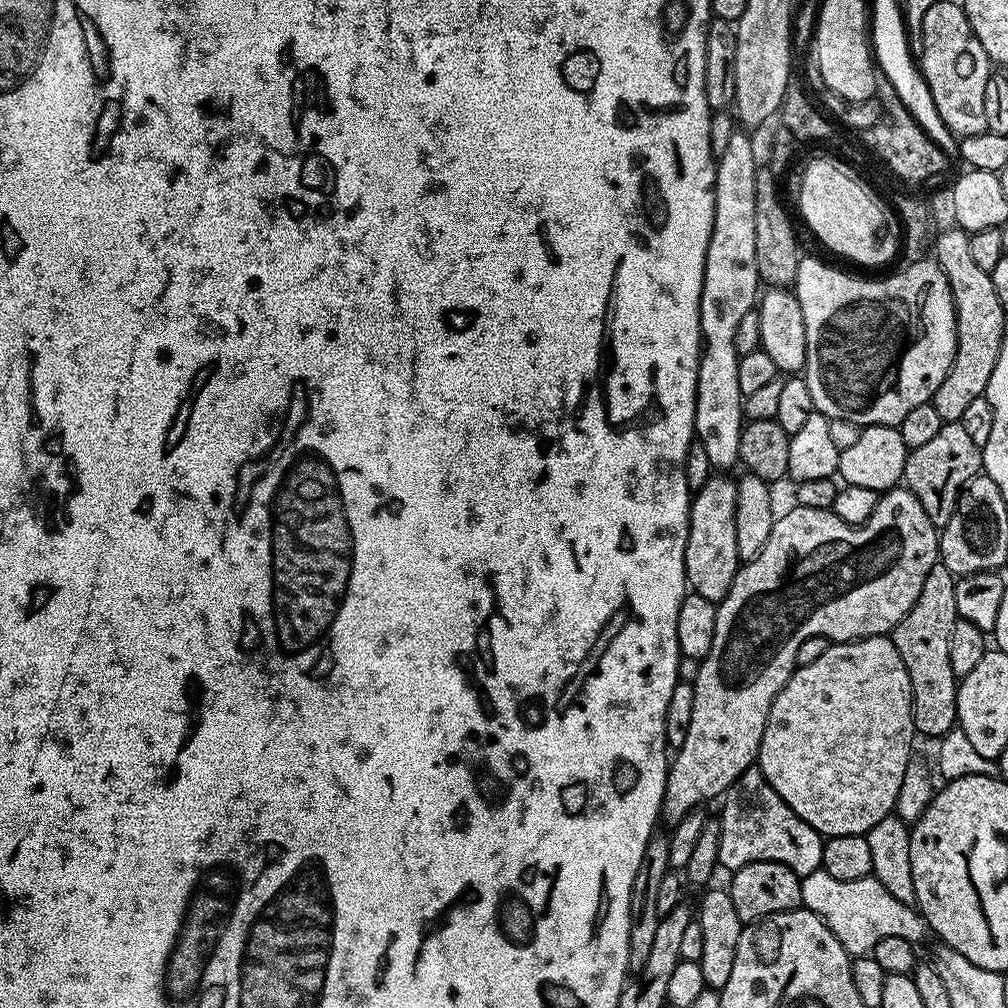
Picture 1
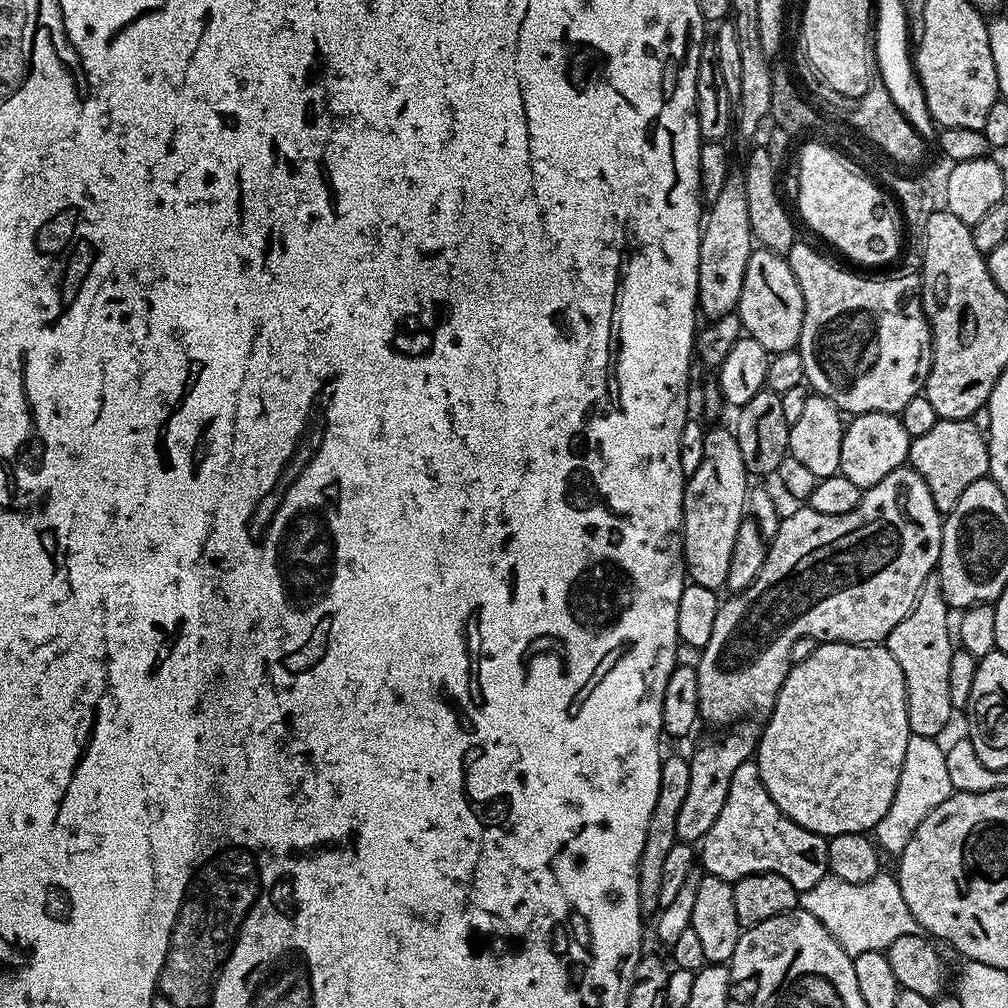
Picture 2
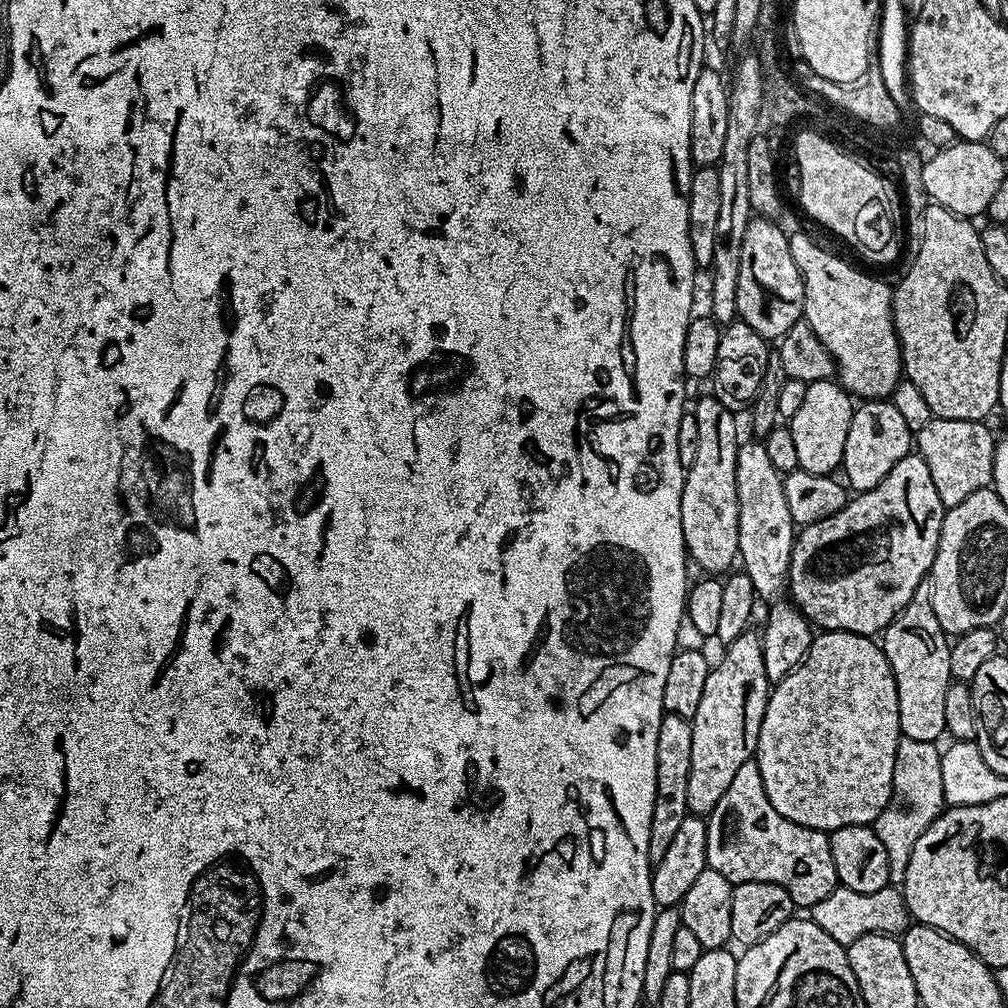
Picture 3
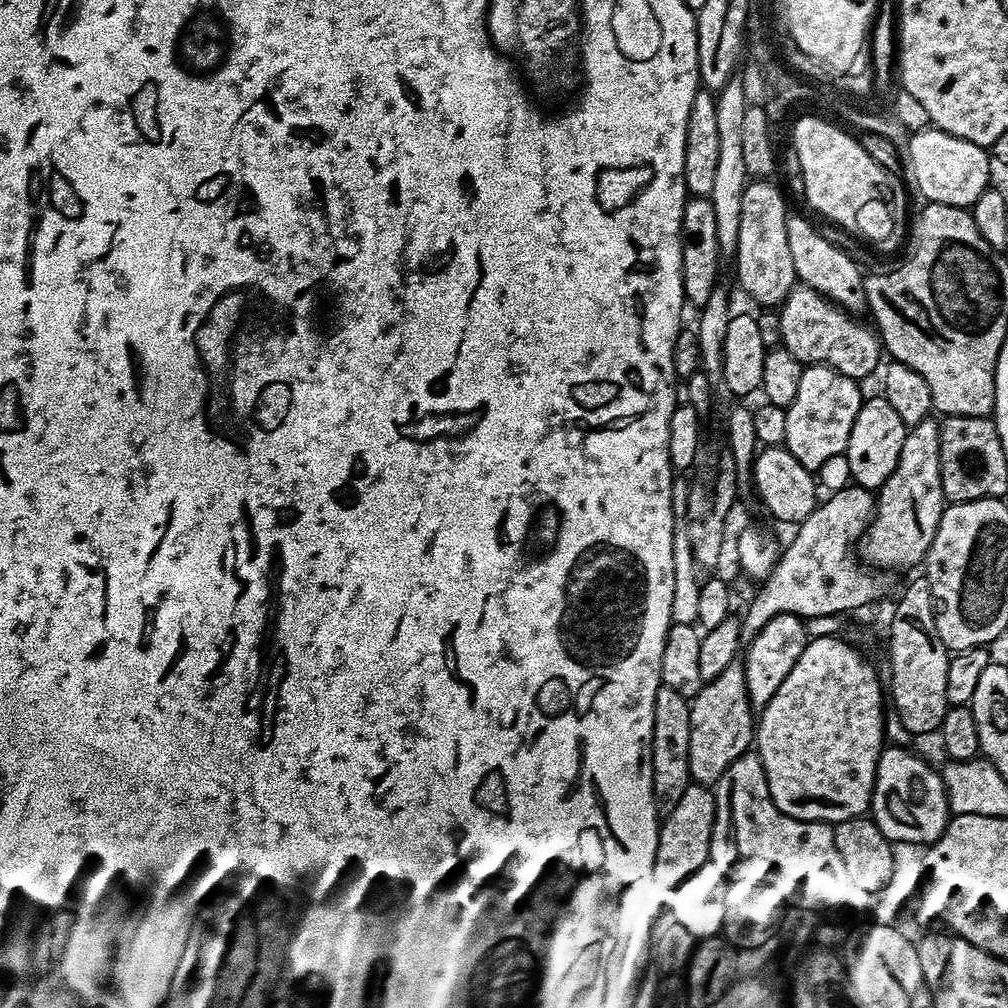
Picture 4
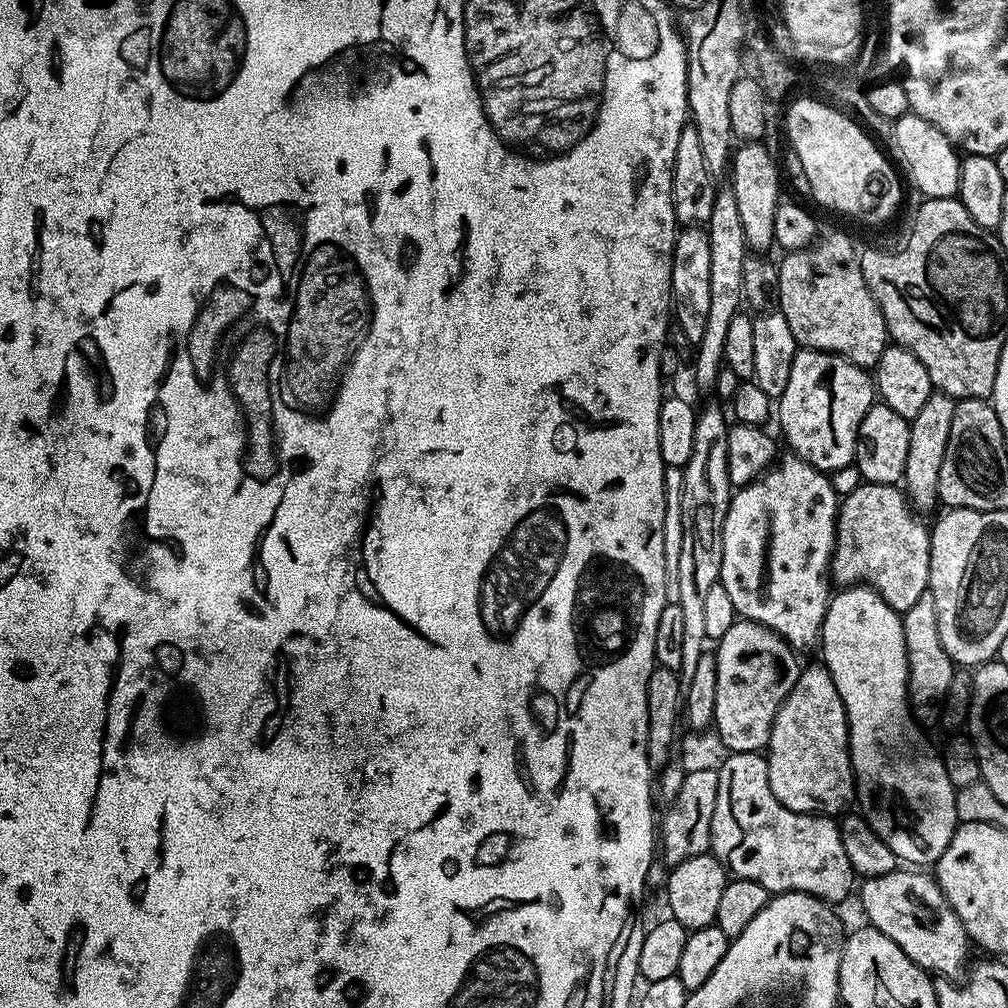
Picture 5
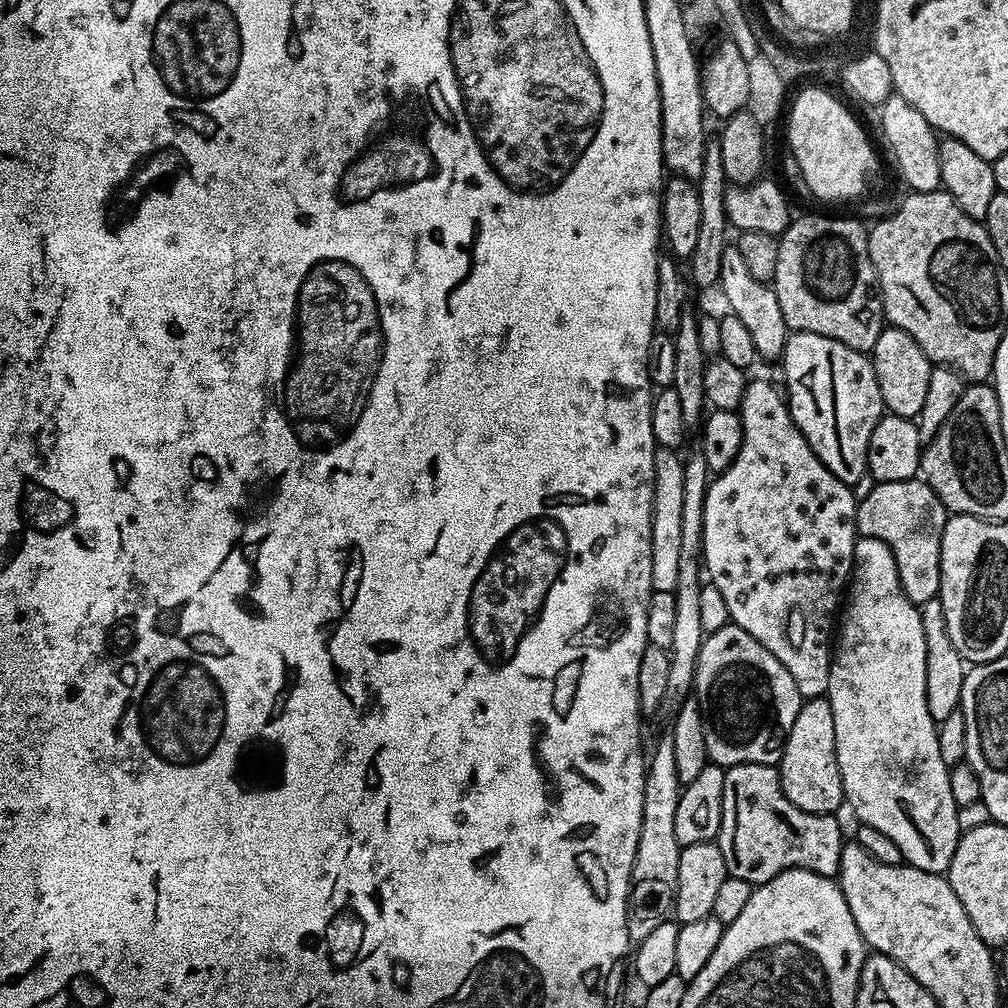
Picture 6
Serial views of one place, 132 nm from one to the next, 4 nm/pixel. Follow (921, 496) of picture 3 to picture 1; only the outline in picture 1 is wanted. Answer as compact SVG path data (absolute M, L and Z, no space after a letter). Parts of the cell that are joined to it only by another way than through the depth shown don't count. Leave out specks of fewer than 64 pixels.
M907 486L889 488L883 493L864 524L842 522L826 508L796 507L785 517L773 519L766 546L753 560L741 563L726 598L716 604L714 642L710 654L700 661L697 680L691 683L694 710L690 713L690 730L686 730L686 742L675 749L670 760L663 823L675 826L687 812L695 812L704 806L700 804L727 792L747 768L757 763L770 706L797 667L798 646L806 638L825 636L829 642L843 642L888 636L918 602L922 582L926 582L926 574L938 563L939 555L938 530Z

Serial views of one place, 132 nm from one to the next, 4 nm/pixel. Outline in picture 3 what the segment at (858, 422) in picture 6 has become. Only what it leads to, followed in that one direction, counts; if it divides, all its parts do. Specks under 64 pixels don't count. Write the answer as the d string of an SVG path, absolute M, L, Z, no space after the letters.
M835 379L819 380L808 385L806 399L798 414L790 417L794 446L798 450L798 462L803 471L831 476L843 465L846 434L850 430L853 411L853 397Z

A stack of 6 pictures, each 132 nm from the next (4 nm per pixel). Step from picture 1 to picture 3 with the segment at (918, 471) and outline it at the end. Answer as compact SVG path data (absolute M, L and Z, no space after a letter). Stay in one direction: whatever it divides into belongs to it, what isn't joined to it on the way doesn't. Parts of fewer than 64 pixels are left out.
M934 418L914 434L914 448L930 469L934 478L934 490L942 498L945 509L966 502L970 494L992 484L994 454L997 441L987 423L978 420L941 420Z

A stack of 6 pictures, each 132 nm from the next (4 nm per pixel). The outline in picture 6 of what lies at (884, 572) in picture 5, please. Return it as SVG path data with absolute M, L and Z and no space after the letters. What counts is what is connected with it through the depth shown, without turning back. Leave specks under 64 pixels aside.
M920 478L885 484L876 482L871 486L873 488L865 496L859 497L856 506L857 533L878 538L890 546L900 585L912 604L919 606L937 599L940 595L942 530L950 515L948 509L935 490Z

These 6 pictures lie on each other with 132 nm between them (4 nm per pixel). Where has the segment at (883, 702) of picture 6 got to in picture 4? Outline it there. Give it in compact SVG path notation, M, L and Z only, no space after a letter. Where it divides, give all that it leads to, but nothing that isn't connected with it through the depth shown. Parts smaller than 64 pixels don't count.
M885 747L878 758L870 816L887 840L927 846L935 844L950 819L947 791L941 773L907 747Z

